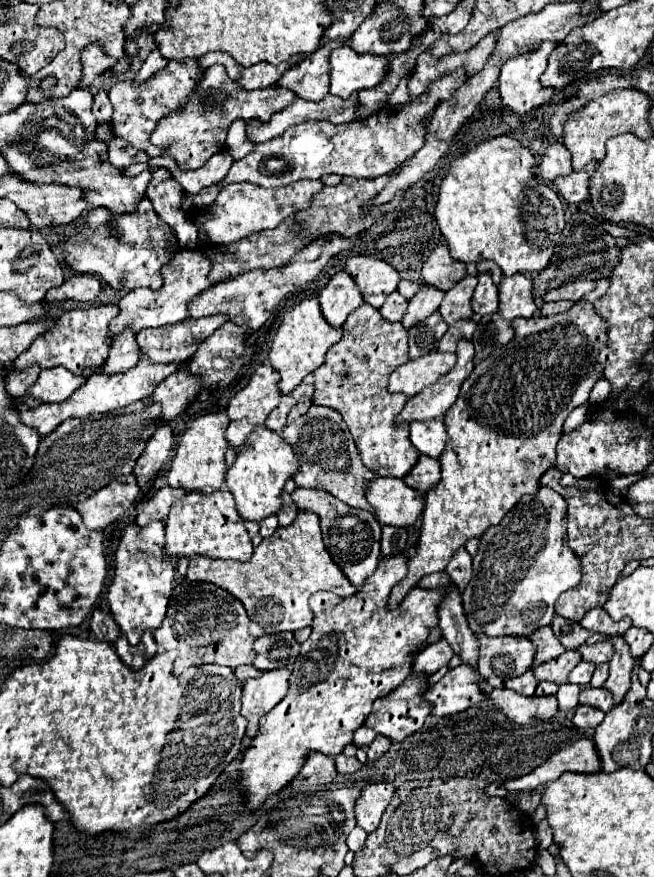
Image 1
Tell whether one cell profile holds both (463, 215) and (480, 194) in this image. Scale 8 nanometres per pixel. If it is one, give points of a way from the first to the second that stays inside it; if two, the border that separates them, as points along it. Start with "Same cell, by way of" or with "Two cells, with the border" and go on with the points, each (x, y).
Same cell, by way of (470, 203)

